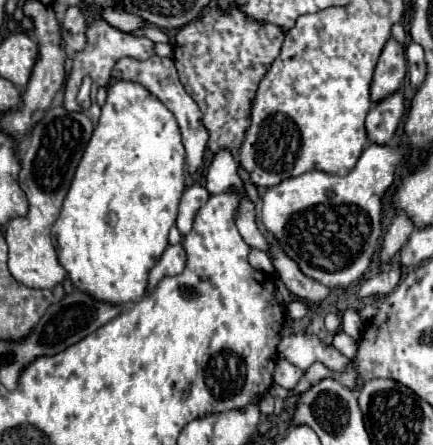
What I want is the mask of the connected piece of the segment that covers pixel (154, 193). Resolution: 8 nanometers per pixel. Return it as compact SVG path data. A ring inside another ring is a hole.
M117 80L107 90L109 96L99 124L77 166L51 234L61 256L59 262L77 288L113 304L127 304L139 302L145 296L147 274L167 248L167 236L171 226L175 226L179 202L185 192L185 148L173 112L145 86L131 80Z

